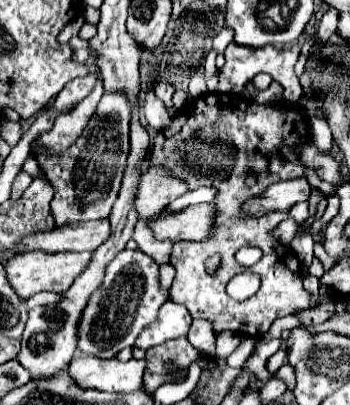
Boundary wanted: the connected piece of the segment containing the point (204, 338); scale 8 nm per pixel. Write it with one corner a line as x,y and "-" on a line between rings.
193,320
191,330
189,330
189,342
205,356
213,358
215,356
215,334
209,322
205,320

